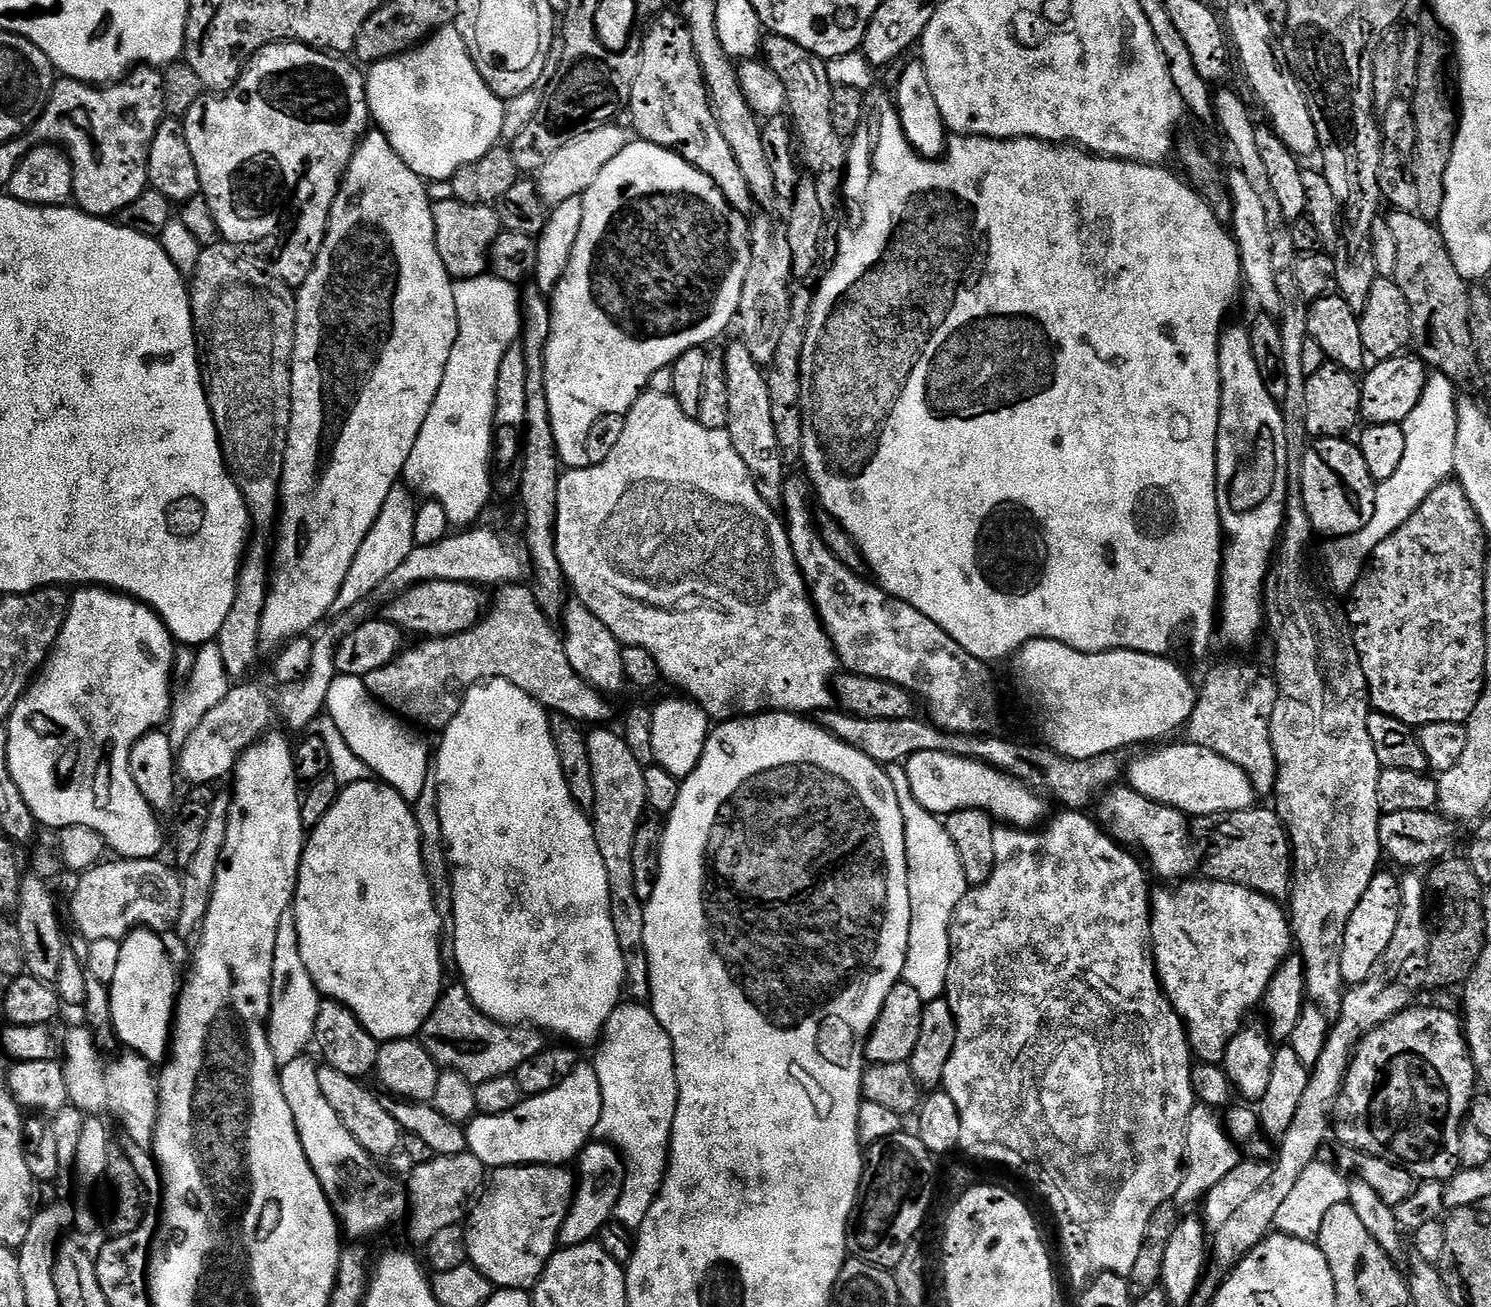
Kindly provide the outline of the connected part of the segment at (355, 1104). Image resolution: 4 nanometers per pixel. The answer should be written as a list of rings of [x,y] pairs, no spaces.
[[[327,1066],[317,1067],[316,1081],[318,1082],[318,1090],[322,1090],[326,1102],[330,1102],[334,1114],[338,1114],[342,1126],[346,1126],[346,1130],[350,1130],[354,1142],[358,1142],[358,1146],[367,1150],[373,1160],[384,1162],[387,1156],[398,1152],[402,1144],[402,1133],[398,1122],[394,1122],[394,1118],[386,1110],[381,1097],[378,1098],[370,1089],[363,1088],[365,1085],[361,1081]]]

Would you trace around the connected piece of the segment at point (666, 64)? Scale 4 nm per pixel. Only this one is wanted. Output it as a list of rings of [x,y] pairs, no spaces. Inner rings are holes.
[[[661,11],[651,21],[652,29],[648,33],[646,31],[643,33],[640,42],[640,65],[634,78],[634,86],[630,90],[628,103],[628,107],[634,113],[635,135],[654,146],[662,146],[666,150],[677,152],[686,162],[690,162],[690,166],[702,170],[702,174],[706,174],[706,178],[710,178],[718,186],[718,190],[722,190],[726,202],[730,202],[734,211],[738,214],[748,214],[748,211],[754,208],[754,201],[746,186],[746,177],[742,175],[742,169],[726,143],[726,137],[722,134],[722,130],[718,130],[718,122],[708,101],[708,87],[704,84],[704,75],[698,66],[690,34],[683,19],[677,13],[675,16],[668,11]]]

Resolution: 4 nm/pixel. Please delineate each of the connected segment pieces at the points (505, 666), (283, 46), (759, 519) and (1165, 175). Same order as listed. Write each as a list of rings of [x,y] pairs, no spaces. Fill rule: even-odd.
[[[517,582],[505,584],[497,592],[500,593],[496,596],[496,605],[493,608],[491,605],[483,618],[470,630],[453,636],[421,639],[421,644],[416,644],[413,648],[405,647],[399,656],[382,666],[382,670],[374,670],[374,674],[363,677],[371,696],[413,725],[421,724],[424,728],[443,730],[458,714],[467,692],[486,680],[505,680],[518,686],[518,690],[526,690],[526,694],[530,694],[530,698],[537,700],[549,713],[570,718],[581,726],[607,725],[612,716],[612,708],[608,705],[609,697],[589,686],[577,674],[574,666],[570,666],[561,633],[557,629],[555,632],[552,629],[555,628],[553,621],[548,620],[542,610],[538,610],[538,602],[534,602],[531,587]]]
[[[291,42],[267,44],[265,48],[252,55],[251,60],[244,67],[243,74],[236,79],[235,86],[227,89],[223,94],[205,95],[198,102],[194,102],[194,106],[190,106],[190,110],[182,118],[186,130],[186,142],[190,142],[190,154],[194,154],[194,166],[198,166],[200,195],[206,198],[206,202],[210,202],[210,210],[214,214],[214,222],[218,222],[221,237],[230,244],[251,244],[253,246],[259,245],[261,243],[259,240],[268,240],[271,236],[276,240],[281,240],[276,264],[274,260],[274,271],[293,290],[299,290],[306,282],[306,278],[310,278],[310,270],[314,270],[314,262],[322,250],[322,242],[328,233],[328,219],[332,203],[338,194],[340,183],[344,180],[346,170],[350,166],[352,156],[356,152],[357,144],[364,139],[370,128],[366,76],[351,59],[349,60],[343,55],[311,48],[305,44]]]
[[[649,390],[641,392],[640,397],[634,402],[634,406],[628,411],[627,416],[623,417],[620,433],[616,436],[616,441],[612,444],[612,449],[608,452],[605,460],[601,459],[594,466],[589,468],[573,468],[565,471],[558,482],[558,506],[556,507],[556,557],[558,562],[562,562],[562,570],[567,576],[571,591],[575,599],[585,604],[595,616],[602,618],[602,622],[614,634],[614,638],[624,646],[638,646],[642,650],[654,654],[654,662],[658,662],[661,677],[665,681],[669,680],[672,684],[677,684],[681,688],[683,695],[687,699],[699,704],[701,710],[713,721],[723,722],[726,720],[739,720],[746,716],[758,716],[765,712],[790,712],[793,714],[813,714],[821,710],[828,710],[834,704],[834,677],[838,672],[838,661],[836,651],[832,648],[832,643],[828,641],[828,636],[824,633],[824,628],[820,624],[820,615],[812,605],[812,600],[808,596],[802,574],[798,570],[798,562],[794,562],[794,550],[790,550],[790,538],[788,537],[787,527],[778,515],[777,509],[766,506],[762,502],[762,494],[758,494],[758,486],[754,486],[754,478],[750,470],[746,470],[746,462],[738,458],[738,450],[734,450],[734,442],[730,442],[730,434],[726,430],[706,430],[706,426],[699,424],[695,418],[682,414],[682,406],[671,395],[656,394]]]
[[[888,106],[888,108],[880,108],[880,109],[878,109],[878,110],[877,110],[877,112],[876,112],[876,124],[871,124],[871,122],[868,122],[868,123],[865,123],[865,124],[864,124],[864,125],[863,125],[863,126],[861,126],[861,127],[860,127],[860,129],[859,129],[859,130],[858,130],[858,131],[857,131],[857,132],[856,132],[856,135],[855,135],[855,136],[853,136],[853,137],[851,137],[851,140],[850,140],[850,143],[849,143],[849,144],[848,144],[848,171],[847,171],[847,173],[846,173],[846,175],[845,175],[845,177],[844,177],[844,186],[843,186],[843,189],[842,189],[842,196],[843,196],[843,199],[844,199],[844,200],[845,200],[845,201],[846,201],[846,208],[847,208],[847,204],[848,204],[848,212],[849,212],[849,214],[850,214],[850,215],[852,215],[852,220],[853,220],[853,222],[854,222],[854,223],[856,223],[856,228],[844,228],[844,229],[842,229],[842,230],[841,230],[841,232],[838,232],[838,239],[837,239],[837,241],[836,241],[836,254],[835,254],[835,256],[833,256],[833,257],[831,257],[831,260],[830,260],[830,264],[832,264],[832,269],[830,269],[830,270],[829,270],[829,272],[828,272],[828,273],[826,273],[826,274],[825,274],[825,276],[824,276],[824,277],[822,277],[822,278],[821,278],[821,280],[820,280],[820,289],[819,289],[819,288],[818,288],[818,287],[817,287],[817,288],[816,288],[816,289],[815,289],[815,292],[814,292],[814,295],[813,295],[813,297],[812,297],[812,309],[811,309],[811,310],[810,310],[810,314],[809,314],[809,315],[808,315],[808,329],[806,329],[806,331],[804,331],[804,345],[803,345],[803,346],[802,346],[802,370],[801,370],[801,371],[800,371],[800,373],[801,373],[801,374],[802,374],[802,398],[801,398],[801,399],[800,399],[800,409],[801,409],[801,410],[802,410],[802,446],[801,446],[801,447],[800,447],[800,451],[799,451],[799,453],[798,453],[798,456],[799,456],[799,459],[801,459],[801,458],[802,458],[802,459],[804,459],[804,468],[802,468],[802,472],[803,472],[803,475],[805,475],[805,476],[807,476],[807,478],[808,478],[808,482],[809,482],[809,484],[811,484],[811,486],[812,486],[812,491],[813,491],[813,493],[814,493],[814,496],[815,496],[815,499],[816,499],[816,500],[817,500],[817,501],[818,501],[818,504],[819,504],[819,499],[820,499],[820,504],[821,504],[821,506],[822,506],[822,507],[820,507],[820,508],[821,508],[821,509],[823,509],[823,511],[824,511],[824,512],[825,512],[825,513],[827,513],[827,514],[829,514],[829,515],[830,515],[830,516],[832,516],[832,517],[833,517],[833,518],[834,518],[834,519],[836,519],[836,520],[837,520],[837,522],[838,522],[838,523],[840,523],[840,524],[841,524],[841,526],[842,526],[842,527],[844,527],[844,530],[845,530],[845,532],[846,532],[846,534],[848,534],[848,535],[849,535],[849,536],[850,536],[850,538],[852,538],[852,539],[853,539],[853,542],[854,542],[854,543],[856,543],[856,544],[857,544],[857,548],[858,548],[858,550],[859,550],[859,551],[860,551],[860,553],[861,553],[861,555],[862,555],[862,556],[863,556],[863,557],[864,557],[864,563],[865,563],[865,564],[867,564],[867,565],[868,565],[868,571],[869,571],[869,573],[871,573],[871,575],[872,575],[872,576],[873,576],[873,577],[874,577],[874,580],[875,580],[875,583],[877,583],[877,584],[879,584],[879,585],[880,585],[880,587],[881,587],[881,588],[883,588],[883,589],[884,589],[884,591],[885,591],[885,592],[889,592],[889,594],[891,594],[891,596],[893,596],[893,597],[894,597],[894,598],[898,598],[898,599],[899,599],[899,600],[901,600],[901,601],[902,601],[902,602],[906,602],[906,603],[907,603],[907,604],[909,604],[909,605],[910,605],[910,606],[914,606],[914,607],[915,607],[915,608],[917,608],[917,609],[918,609],[918,610],[922,610],[922,614],[926,614],[926,618],[930,618],[930,622],[938,622],[938,626],[942,626],[942,630],[946,630],[946,634],[950,634],[950,638],[951,638],[951,639],[952,639],[952,640],[953,640],[953,641],[954,641],[954,642],[958,642],[958,646],[962,646],[962,650],[966,650],[966,651],[967,651],[967,652],[969,652],[969,653],[970,653],[970,654],[971,654],[971,656],[977,656],[977,658],[979,658],[979,659],[980,659],[980,660],[983,660],[983,661],[985,661],[985,662],[992,662],[992,661],[991,661],[991,660],[1000,660],[1000,659],[1002,659],[1002,658],[1003,658],[1003,656],[1008,656],[1008,655],[1009,655],[1009,656],[1008,656],[1008,657],[1011,657],[1011,656],[1012,656],[1012,655],[1013,655],[1013,654],[1015,654],[1015,653],[1017,653],[1017,652],[1019,652],[1019,651],[1021,651],[1021,649],[1023,649],[1023,647],[1024,647],[1024,645],[1025,645],[1025,644],[1031,644],[1031,643],[1033,643],[1033,642],[1055,642],[1055,643],[1057,643],[1057,644],[1069,644],[1069,646],[1071,646],[1071,647],[1072,647],[1072,651],[1073,651],[1073,652],[1118,652],[1118,651],[1121,651],[1121,650],[1127,650],[1127,651],[1130,651],[1130,652],[1145,652],[1145,653],[1146,653],[1146,654],[1150,654],[1150,655],[1151,655],[1151,656],[1153,656],[1153,657],[1154,657],[1154,658],[1160,658],[1160,657],[1163,657],[1163,656],[1164,656],[1164,655],[1165,655],[1165,653],[1167,653],[1167,652],[1164,652],[1164,651],[1166,651],[1166,650],[1167,650],[1167,648],[1168,648],[1168,647],[1170,647],[1170,646],[1171,646],[1171,644],[1172,644],[1172,639],[1174,639],[1174,638],[1175,638],[1175,636],[1176,636],[1176,635],[1178,635],[1178,634],[1179,634],[1179,632],[1180,632],[1180,631],[1182,631],[1182,630],[1183,630],[1183,628],[1188,628],[1188,636],[1189,636],[1189,638],[1190,638],[1190,639],[1192,639],[1192,644],[1193,644],[1193,646],[1194,646],[1194,647],[1196,647],[1196,648],[1204,648],[1204,647],[1206,647],[1206,646],[1207,646],[1207,644],[1208,644],[1208,643],[1210,643],[1210,642],[1211,642],[1211,640],[1212,640],[1212,632],[1213,632],[1213,636],[1214,636],[1214,633],[1215,633],[1215,632],[1216,632],[1216,631],[1217,631],[1217,628],[1218,628],[1218,593],[1219,593],[1219,592],[1220,592],[1220,591],[1221,591],[1221,588],[1222,588],[1222,529],[1221,529],[1221,526],[1220,526],[1220,511],[1219,511],[1219,510],[1218,510],[1218,498],[1217,498],[1217,497],[1216,497],[1216,439],[1217,439],[1217,438],[1218,438],[1218,422],[1219,422],[1219,421],[1220,421],[1220,367],[1219,367],[1219,366],[1218,366],[1218,350],[1219,350],[1219,349],[1220,349],[1220,333],[1221,333],[1221,331],[1222,331],[1222,329],[1223,329],[1223,328],[1224,328],[1224,327],[1225,327],[1225,324],[1226,324],[1226,321],[1227,321],[1227,320],[1228,320],[1228,319],[1229,319],[1229,317],[1228,317],[1228,318],[1227,318],[1227,316],[1228,316],[1228,311],[1230,311],[1230,310],[1231,310],[1231,308],[1232,308],[1232,307],[1234,307],[1234,306],[1235,306],[1235,304],[1236,304],[1236,295],[1238,295],[1238,294],[1239,294],[1239,292],[1240,292],[1240,288],[1241,288],[1241,292],[1242,292],[1242,269],[1241,269],[1241,267],[1240,267],[1240,251],[1239,251],[1239,250],[1238,250],[1238,246],[1237,246],[1237,245],[1236,245],[1236,242],[1235,242],[1235,239],[1234,239],[1234,236],[1233,236],[1233,233],[1232,233],[1232,232],[1231,232],[1231,231],[1229,231],[1229,229],[1228,229],[1228,228],[1227,228],[1227,227],[1225,227],[1225,225],[1223,225],[1223,224],[1220,224],[1220,223],[1219,223],[1219,222],[1218,222],[1218,220],[1216,220],[1216,218],[1214,218],[1214,214],[1212,214],[1212,213],[1211,213],[1211,210],[1210,210],[1210,208],[1209,208],[1209,206],[1207,206],[1207,203],[1206,203],[1206,202],[1204,202],[1204,201],[1203,201],[1203,200],[1202,200],[1202,198],[1201,198],[1201,197],[1200,197],[1200,196],[1199,196],[1199,194],[1198,194],[1198,193],[1196,193],[1196,191],[1195,191],[1195,189],[1193,189],[1193,188],[1192,188],[1192,187],[1191,187],[1191,185],[1190,185],[1190,184],[1189,184],[1189,183],[1187,183],[1187,182],[1185,182],[1185,181],[1184,181],[1184,180],[1183,180],[1183,179],[1181,179],[1181,177],[1180,177],[1180,176],[1179,176],[1179,178],[1180,178],[1180,180],[1181,180],[1181,181],[1180,181],[1180,180],[1179,180],[1179,178],[1178,178],[1178,177],[1176,177],[1176,176],[1175,176],[1175,174],[1174,174],[1174,173],[1172,173],[1172,172],[1167,172],[1167,170],[1166,170],[1166,169],[1167,169],[1167,167],[1164,167],[1164,166],[1157,166],[1157,165],[1155,165],[1155,164],[1135,164],[1135,162],[1133,162],[1133,160],[1113,160],[1113,159],[1112,159],[1112,157],[1110,157],[1110,156],[1097,156],[1097,155],[1095,155],[1095,154],[1093,154],[1093,153],[1090,153],[1090,152],[1085,152],[1085,151],[1084,151],[1084,149],[1082,149],[1082,148],[1077,148],[1077,147],[1075,147],[1075,146],[1073,146],[1073,145],[1071,145],[1071,144],[1069,144],[1069,143],[1066,143],[1066,144],[1052,144],[1052,143],[1051,143],[1051,142],[1049,142],[1049,141],[1048,141],[1048,140],[1035,140],[1035,139],[1034,139],[1034,138],[1018,138],[1018,139],[1017,139],[1017,140],[995,140],[995,139],[994,139],[994,138],[986,138],[986,137],[985,137],[985,136],[957,136],[957,135],[953,135],[953,136],[952,136],[952,137],[951,137],[951,139],[949,139],[949,140],[948,140],[948,141],[947,141],[947,144],[946,144],[946,151],[945,151],[945,153],[944,153],[944,155],[943,155],[943,157],[942,157],[942,158],[925,158],[925,157],[922,157],[922,156],[920,156],[920,155],[919,155],[919,154],[918,154],[918,153],[916,153],[916,152],[913,152],[913,150],[912,150],[912,147],[910,147],[910,145],[909,145],[909,144],[908,144],[908,139],[906,139],[906,138],[905,138],[905,137],[904,137],[904,131],[903,131],[903,130],[902,130],[902,126],[901,126],[901,125],[900,125],[900,116],[899,116],[899,114],[898,114],[898,113],[896,113],[896,110],[895,110],[895,107],[892,107],[892,106]]]

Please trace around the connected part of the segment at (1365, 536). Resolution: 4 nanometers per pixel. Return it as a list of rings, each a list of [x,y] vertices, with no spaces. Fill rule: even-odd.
[[[1432,372],[1429,375],[1418,406],[1410,410],[1410,418],[1406,418],[1402,425],[1406,434],[1406,455],[1391,478],[1377,483],[1374,518],[1370,518],[1370,522],[1366,522],[1358,534],[1342,536],[1329,543],[1332,545],[1328,548],[1328,572],[1332,575],[1332,584],[1337,588],[1337,593],[1351,593],[1352,587],[1360,581],[1360,575],[1371,561],[1372,551],[1386,538],[1390,538],[1390,534],[1394,534],[1394,530],[1398,530],[1398,526],[1402,526],[1406,518],[1418,510],[1418,506],[1422,506],[1430,490],[1453,475],[1457,399],[1457,385],[1446,378],[1446,374]]]

